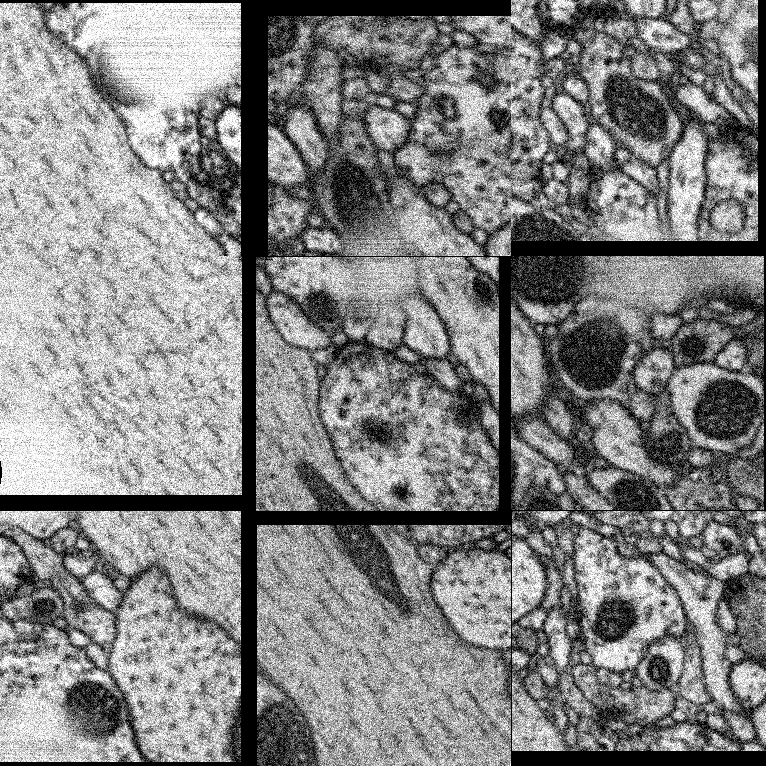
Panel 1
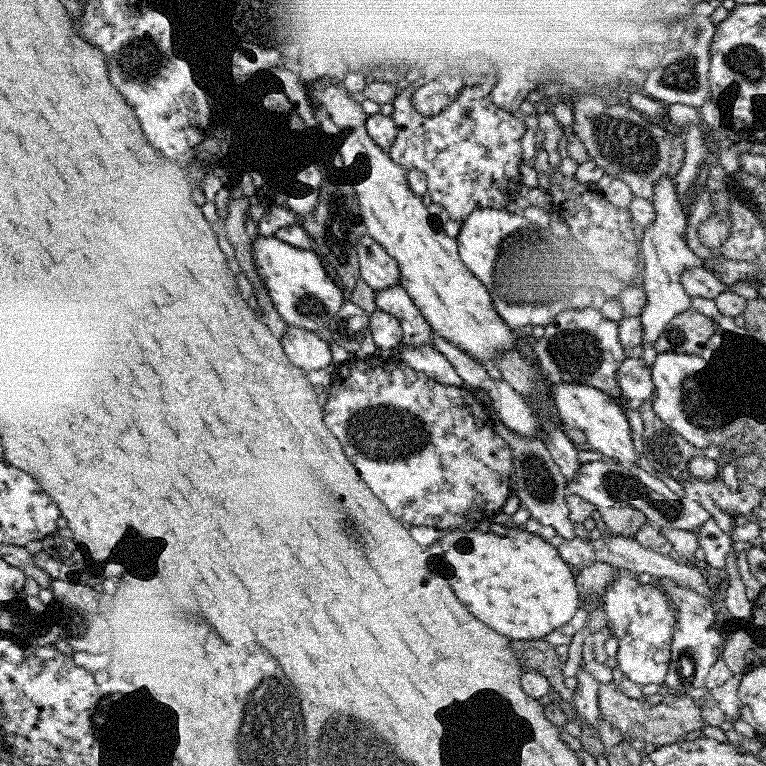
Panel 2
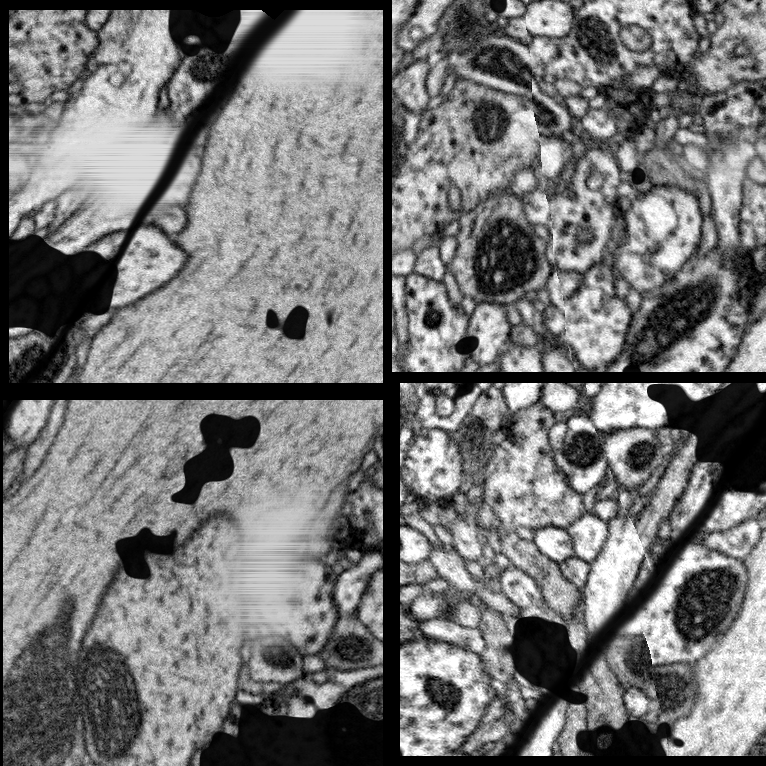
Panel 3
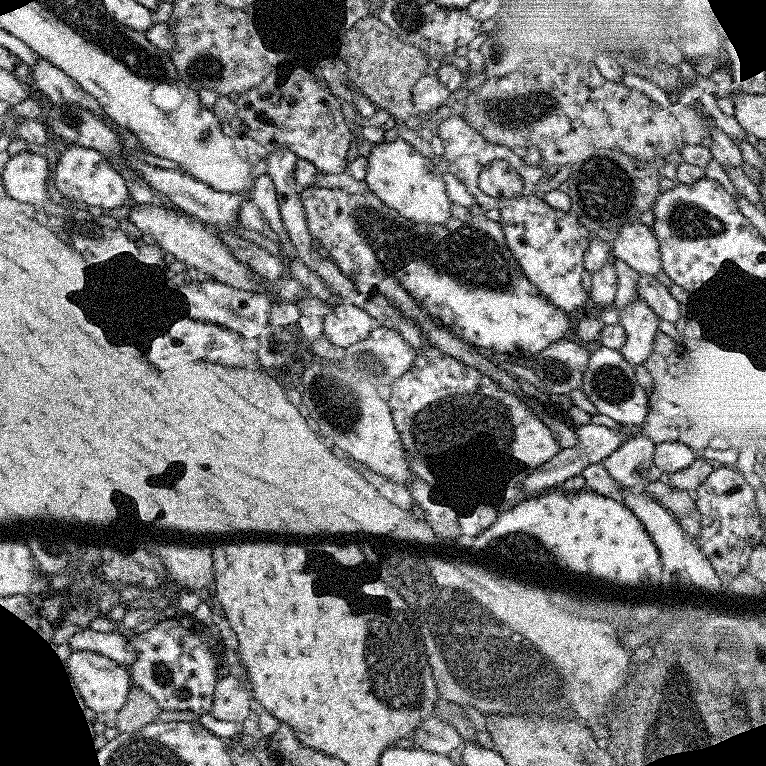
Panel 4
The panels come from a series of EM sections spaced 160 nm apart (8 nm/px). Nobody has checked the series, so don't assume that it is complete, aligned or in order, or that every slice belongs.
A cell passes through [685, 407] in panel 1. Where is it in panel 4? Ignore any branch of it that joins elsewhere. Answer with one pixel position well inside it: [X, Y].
[635, 245]

